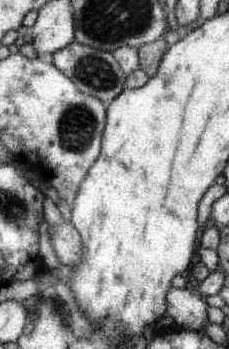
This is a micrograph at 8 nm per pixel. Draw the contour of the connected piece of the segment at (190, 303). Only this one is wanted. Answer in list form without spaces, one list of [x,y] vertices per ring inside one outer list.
[[[186,287],[170,288],[166,294],[167,314],[174,318],[176,328],[203,332],[208,322],[206,308],[206,302]]]

